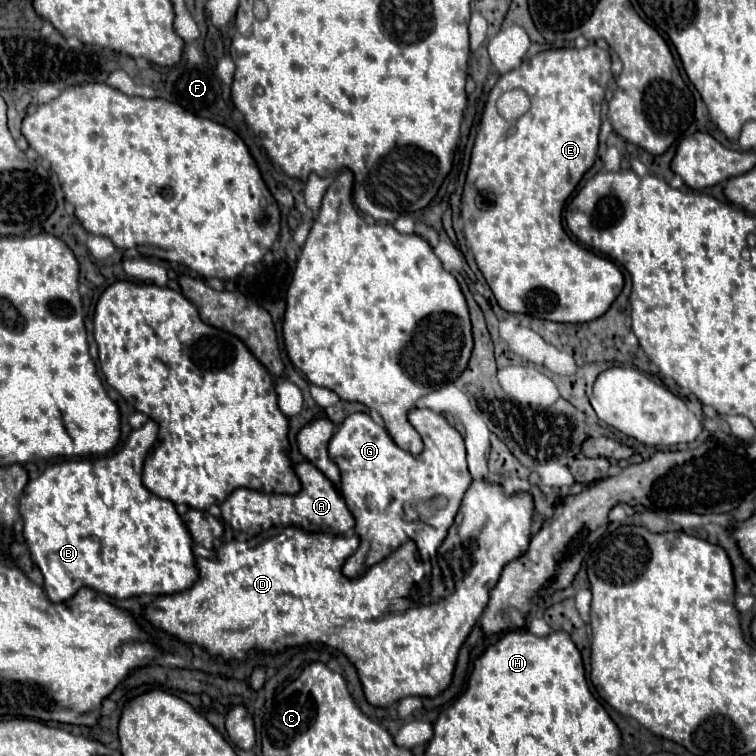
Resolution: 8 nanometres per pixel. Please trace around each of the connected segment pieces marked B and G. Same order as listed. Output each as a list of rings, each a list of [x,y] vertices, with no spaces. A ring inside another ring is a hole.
[[[147,420],[141,428],[133,430],[123,446],[123,450],[119,450],[117,454],[111,454],[107,456],[107,460],[101,460],[101,456],[93,458],[93,460],[63,460],[63,462],[55,462],[51,464],[39,478],[31,480],[23,494],[21,494],[21,500],[19,500],[19,510],[21,510],[21,518],[25,528],[23,528],[23,536],[25,536],[25,542],[29,546],[29,552],[31,552],[31,558],[34,564],[43,572],[45,576],[45,592],[47,596],[51,598],[51,602],[65,602],[69,600],[79,588],[87,586],[87,588],[93,588],[97,592],[103,592],[107,596],[113,596],[113,598],[129,598],[133,594],[177,594],[177,592],[185,592],[189,590],[195,580],[199,578],[197,574],[197,568],[195,568],[195,558],[193,558],[193,552],[191,552],[191,536],[187,532],[187,526],[185,522],[181,520],[181,516],[177,514],[175,506],[171,500],[163,500],[155,494],[151,494],[143,482],[141,482],[141,470],[143,470],[143,460],[145,460],[145,454],[149,452],[149,448],[153,446],[157,438],[157,424],[153,420]]]
[[[413,408],[409,422],[425,444],[421,456],[401,450],[387,430],[363,412],[347,416],[329,442],[329,456],[341,472],[341,494],[355,518],[355,534],[359,536],[359,548],[343,566],[343,574],[349,580],[361,578],[367,568],[387,558],[407,538],[417,544],[417,554],[433,554],[445,540],[471,484],[461,434],[429,408]],[[437,498],[443,500],[441,506],[437,504],[437,508],[425,512],[423,506],[431,506]]]

